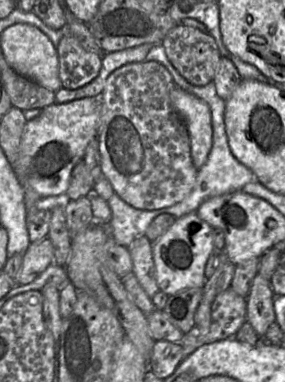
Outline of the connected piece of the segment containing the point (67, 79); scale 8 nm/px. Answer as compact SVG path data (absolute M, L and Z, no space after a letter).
M67 33L56 47L59 78L65 89L79 89L99 74L103 56L85 50L77 38Z

